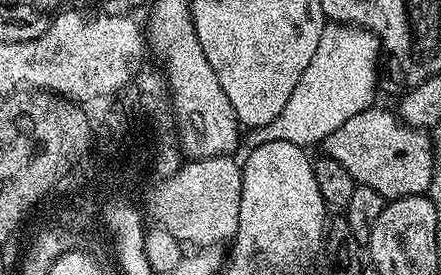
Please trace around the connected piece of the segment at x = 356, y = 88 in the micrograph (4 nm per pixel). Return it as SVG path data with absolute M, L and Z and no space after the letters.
M327 24L326 30L320 35L320 43L316 47L316 55L312 55L312 63L304 67L304 75L300 75L300 83L296 83L296 91L288 95L288 103L284 103L284 111L272 119L267 125L256 125L245 134L244 141L250 149L260 147L270 140L283 140L303 147L317 146L325 141L344 119L352 119L352 115L360 115L360 111L371 108L374 101L374 84L377 83L377 73L380 73L380 46L378 38L367 29L359 29L357 25Z

